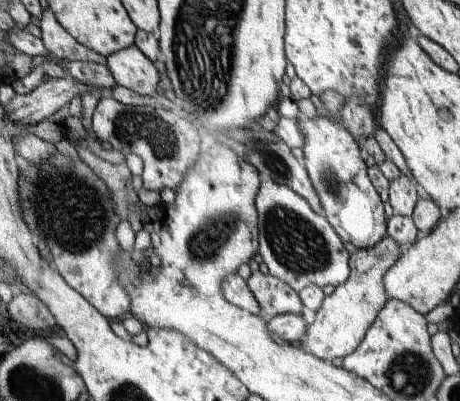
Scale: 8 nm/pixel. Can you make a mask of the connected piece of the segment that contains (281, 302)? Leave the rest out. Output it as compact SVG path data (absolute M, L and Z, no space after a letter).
M259 270L251 272L245 281L267 319L283 314L301 314L301 298L288 283Z

